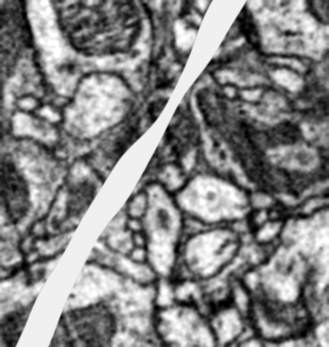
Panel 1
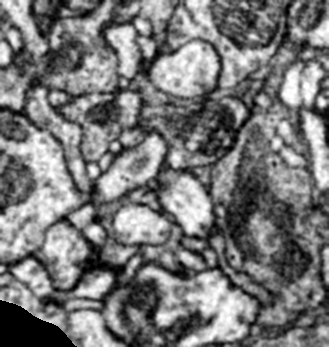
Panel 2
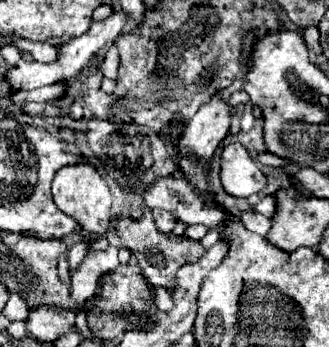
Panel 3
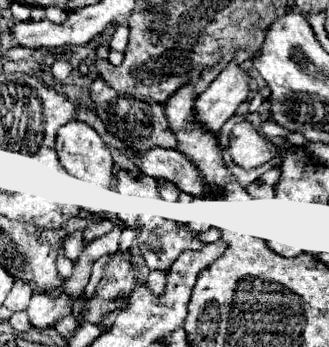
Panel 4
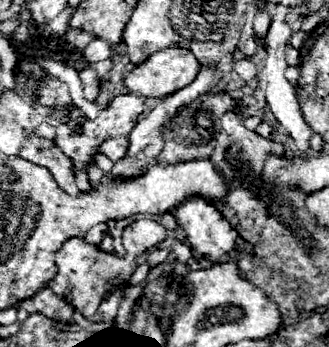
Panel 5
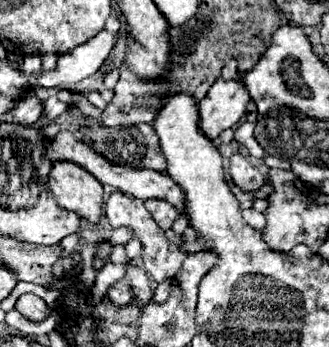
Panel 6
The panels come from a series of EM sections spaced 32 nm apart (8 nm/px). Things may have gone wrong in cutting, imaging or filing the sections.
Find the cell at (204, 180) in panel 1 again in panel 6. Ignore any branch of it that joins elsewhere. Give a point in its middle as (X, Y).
(226, 103)

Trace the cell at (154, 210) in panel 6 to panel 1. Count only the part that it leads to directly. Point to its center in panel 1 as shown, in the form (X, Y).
(136, 205)

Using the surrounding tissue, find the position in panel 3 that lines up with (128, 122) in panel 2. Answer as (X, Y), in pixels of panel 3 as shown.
(154, 231)

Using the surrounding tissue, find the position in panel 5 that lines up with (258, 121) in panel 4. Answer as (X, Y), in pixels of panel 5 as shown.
(166, 250)

